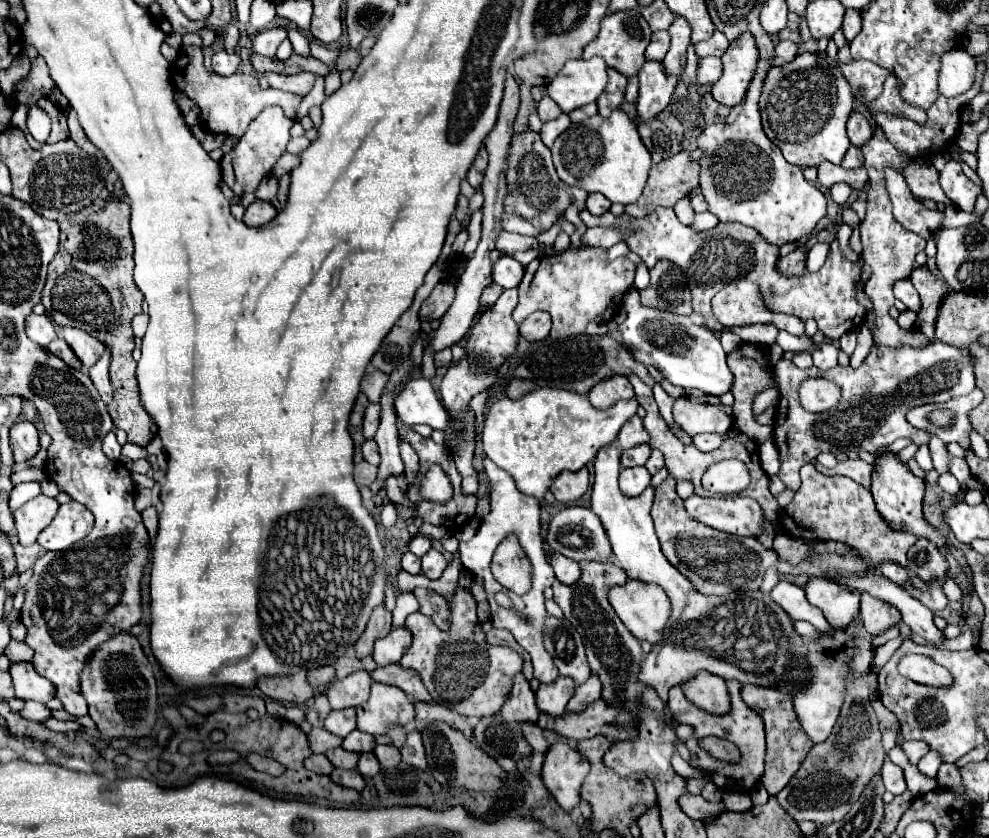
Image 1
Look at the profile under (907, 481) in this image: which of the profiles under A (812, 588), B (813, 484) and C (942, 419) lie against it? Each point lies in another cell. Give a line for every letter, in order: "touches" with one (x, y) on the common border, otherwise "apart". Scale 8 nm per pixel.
A: apart
B: touches (884, 520)
C: apart

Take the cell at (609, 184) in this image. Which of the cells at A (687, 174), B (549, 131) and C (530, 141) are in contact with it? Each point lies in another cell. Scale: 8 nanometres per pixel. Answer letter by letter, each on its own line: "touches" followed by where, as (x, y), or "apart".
A: touches (643, 187)
B: touches (560, 134)
C: touches (561, 178)

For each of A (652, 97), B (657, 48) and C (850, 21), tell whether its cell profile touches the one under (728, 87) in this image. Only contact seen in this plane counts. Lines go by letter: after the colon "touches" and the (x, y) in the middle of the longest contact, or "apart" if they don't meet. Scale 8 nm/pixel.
A: apart
B: apart
C: apart

